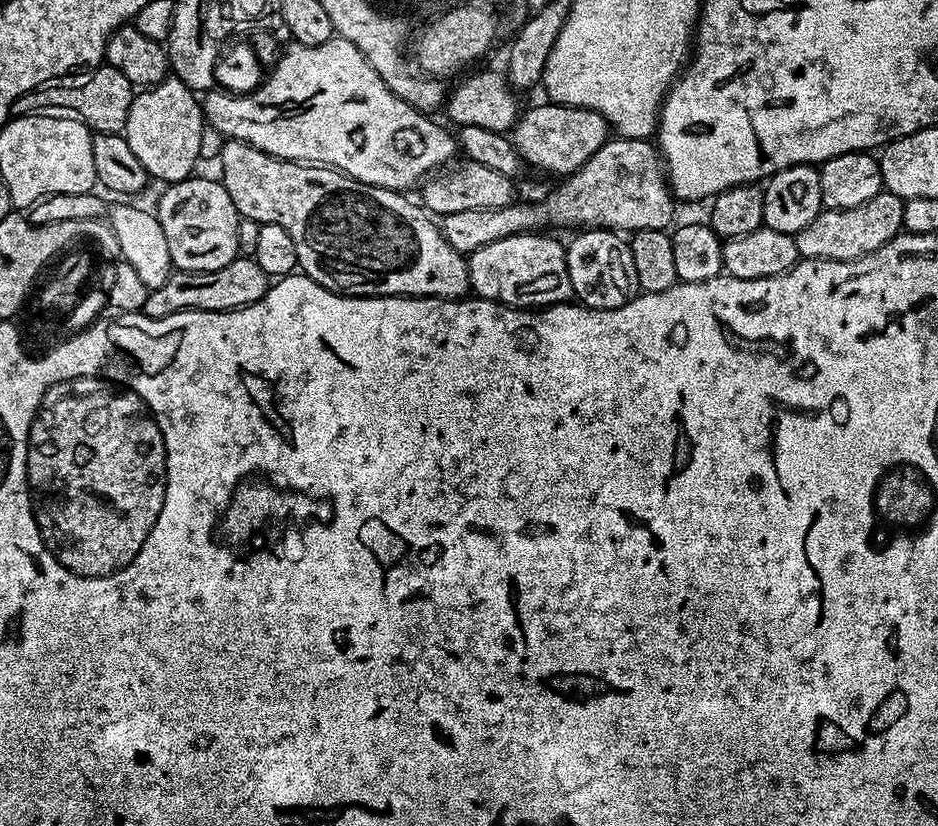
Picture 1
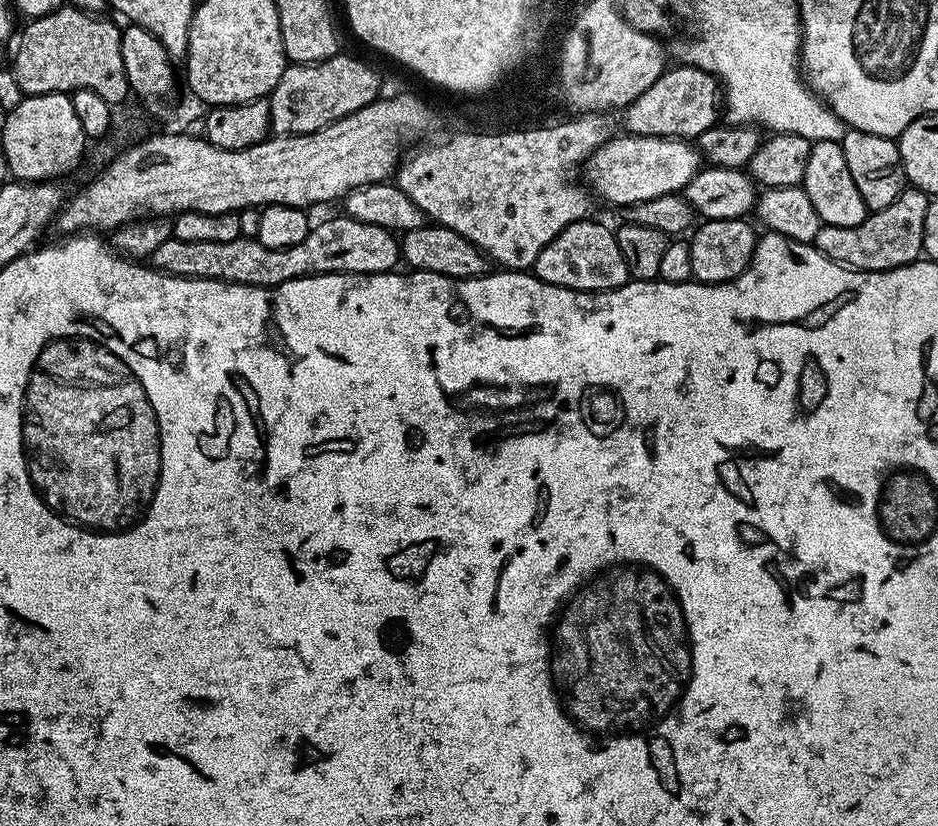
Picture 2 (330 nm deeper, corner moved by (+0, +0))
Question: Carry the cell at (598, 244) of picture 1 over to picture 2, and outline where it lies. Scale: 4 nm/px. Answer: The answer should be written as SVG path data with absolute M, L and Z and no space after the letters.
M579 220L566 226L566 230L538 254L534 274L543 284L572 288L575 292L608 292L629 283L626 258L622 258L615 231L604 224L595 224L594 220Z

